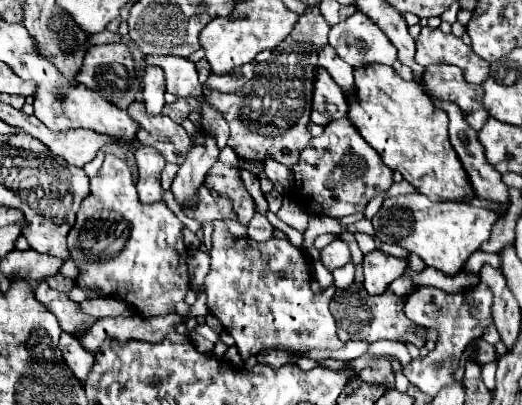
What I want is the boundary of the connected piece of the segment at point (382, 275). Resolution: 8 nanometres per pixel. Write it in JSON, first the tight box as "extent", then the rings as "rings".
{"extent":[364,250,408,294],"rings":[[[374,250],[364,256],[364,288],[368,294],[382,294],[404,274],[408,260]]]}

